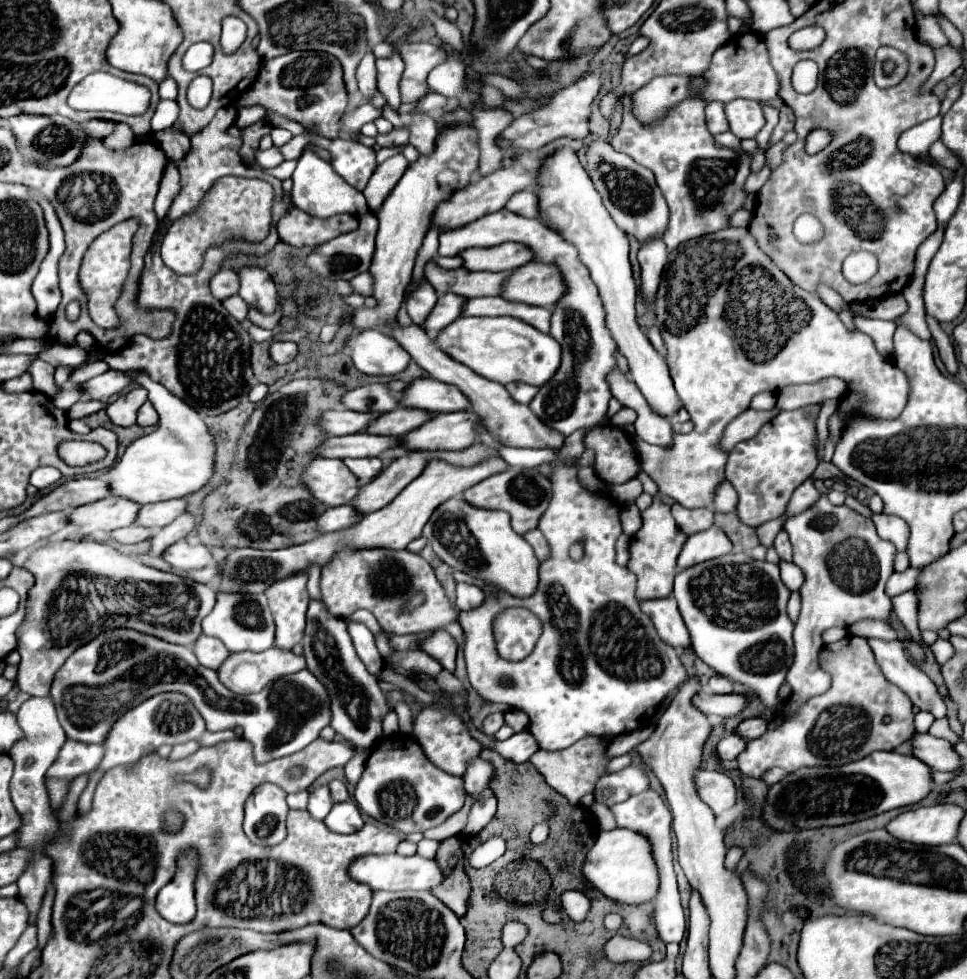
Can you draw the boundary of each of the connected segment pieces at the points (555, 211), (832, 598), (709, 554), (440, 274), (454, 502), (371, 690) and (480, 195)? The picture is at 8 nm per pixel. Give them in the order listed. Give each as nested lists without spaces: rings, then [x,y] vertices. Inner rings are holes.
[[[558,148],[558,152],[552,152],[550,156],[542,158],[542,166],[536,174],[536,180],[538,188],[534,192],[538,196],[538,218],[548,228],[554,228],[560,236],[564,236],[564,240],[570,240],[574,248],[578,248],[578,256],[582,264],[590,270],[590,278],[598,288],[606,312],[606,326],[610,328],[618,352],[628,360],[630,380],[638,386],[650,408],[654,408],[654,412],[672,418],[682,404],[672,386],[672,378],[668,374],[664,358],[654,350],[654,346],[644,336],[636,320],[638,288],[632,278],[632,264],[628,258],[628,234],[614,224],[610,212],[604,208],[600,200],[600,194],[596,192],[584,166],[580,164],[578,154],[570,152],[570,148]]]
[[[822,494],[822,498],[806,512],[788,518],[784,530],[794,546],[794,564],[806,576],[800,588],[802,610],[794,628],[796,656],[786,678],[792,686],[792,700],[800,702],[830,688],[832,678],[818,664],[818,652],[822,650],[820,636],[824,630],[832,626],[846,628],[862,618],[888,618],[892,600],[884,594],[884,584],[894,572],[892,560],[896,548],[892,542],[882,540],[876,534],[870,518],[850,510],[848,506],[830,504],[826,494]],[[832,574],[836,574],[836,580]]]
[[[712,526],[708,530],[688,536],[688,540],[678,556],[678,566],[684,570],[684,568],[690,568],[692,564],[720,558],[730,552],[732,552],[732,544],[730,544],[730,538],[726,536],[726,532],[722,532],[722,528],[718,528],[718,526]]]
[[[430,260],[424,268],[426,280],[434,286],[438,294],[458,294],[464,298],[476,298],[476,296],[498,296],[502,282],[506,280],[510,272],[470,272],[466,268],[456,270],[444,270]]]
[[[456,496],[434,510],[424,526],[424,534],[434,552],[458,572],[492,584],[518,598],[532,596],[538,588],[540,562],[530,544],[526,544],[526,540],[512,530],[510,516],[506,512],[480,510]]]
[[[310,602],[306,620],[306,632],[302,640],[304,658],[308,662],[308,670],[318,680],[322,680],[326,692],[330,692],[330,726],[352,746],[370,748],[374,742],[382,738],[382,718],[388,712],[386,696],[380,690],[378,680],[370,676],[370,672],[366,672],[366,666],[354,652],[344,620],[330,616],[320,602]]]
[[[514,166],[500,168],[498,174],[482,176],[478,182],[468,184],[466,188],[454,192],[454,196],[450,196],[446,204],[438,204],[438,212],[434,212],[434,228],[446,232],[446,228],[458,228],[458,224],[466,224],[468,220],[478,220],[478,216],[484,216],[486,212],[496,212],[498,208],[504,208],[506,200],[514,192],[524,188],[536,188],[534,176],[530,176],[528,172],[518,172]]]

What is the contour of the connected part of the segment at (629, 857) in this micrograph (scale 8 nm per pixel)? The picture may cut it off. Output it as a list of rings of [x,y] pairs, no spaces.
[[[626,828],[598,834],[582,864],[582,876],[590,888],[596,888],[600,894],[620,904],[644,904],[658,892],[658,872],[650,854],[650,844],[644,836]]]

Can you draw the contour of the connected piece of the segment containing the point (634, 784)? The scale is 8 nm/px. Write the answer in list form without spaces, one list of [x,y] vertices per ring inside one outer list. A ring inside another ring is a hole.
[[[628,766],[620,772],[604,774],[596,784],[594,796],[596,796],[596,802],[616,804],[616,802],[622,802],[622,800],[630,798],[632,794],[640,794],[644,790],[648,790],[646,774],[636,766]]]

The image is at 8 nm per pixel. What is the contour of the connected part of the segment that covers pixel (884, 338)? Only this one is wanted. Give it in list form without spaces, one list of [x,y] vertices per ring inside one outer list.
[[[854,318],[854,324],[860,332],[868,334],[874,340],[874,346],[878,350],[878,354],[884,356],[884,360],[892,360],[894,358],[894,330],[896,324],[888,322],[888,320],[872,320],[872,318]]]

